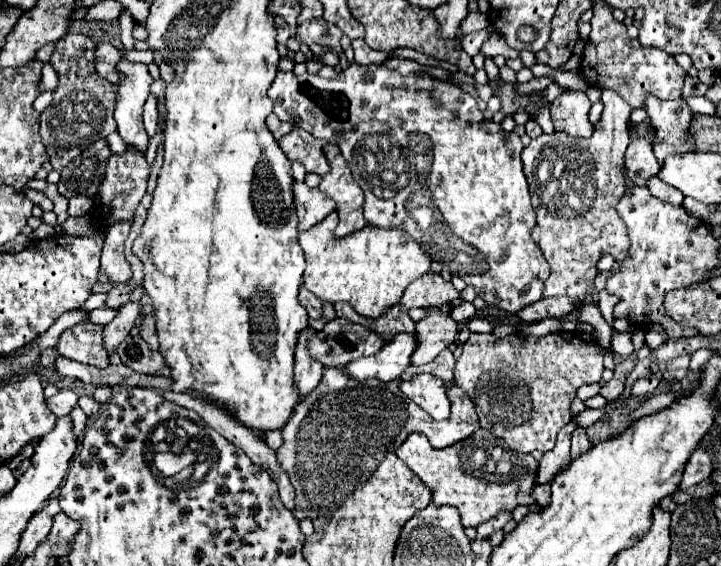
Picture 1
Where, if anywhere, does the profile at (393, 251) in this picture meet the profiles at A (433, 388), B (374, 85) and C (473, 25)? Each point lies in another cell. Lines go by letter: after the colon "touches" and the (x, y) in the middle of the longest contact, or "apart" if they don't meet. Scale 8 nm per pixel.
A: apart
B: touches (407, 233)
C: apart

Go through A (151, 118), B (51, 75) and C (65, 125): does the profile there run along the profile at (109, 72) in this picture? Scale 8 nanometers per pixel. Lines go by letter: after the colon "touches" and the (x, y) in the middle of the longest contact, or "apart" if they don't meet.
A: apart
B: apart
C: touches (98, 71)

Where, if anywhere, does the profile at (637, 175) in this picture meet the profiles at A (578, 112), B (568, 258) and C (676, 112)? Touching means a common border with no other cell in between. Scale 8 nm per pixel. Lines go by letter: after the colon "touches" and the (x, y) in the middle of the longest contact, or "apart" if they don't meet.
A: apart
B: touches (625, 152)
C: touches (655, 155)

